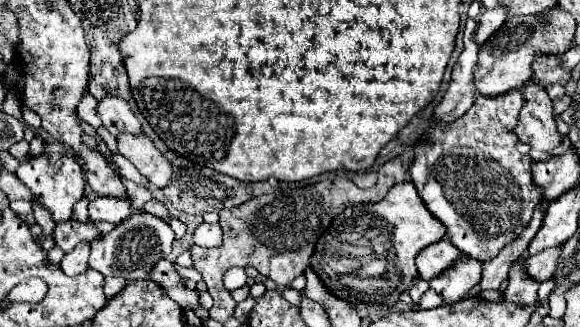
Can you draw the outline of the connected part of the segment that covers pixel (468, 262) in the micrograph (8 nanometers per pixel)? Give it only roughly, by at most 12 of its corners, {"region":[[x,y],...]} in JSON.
{"region":[[461,257],[429,285],[447,305],[481,279],[481,263]]}

